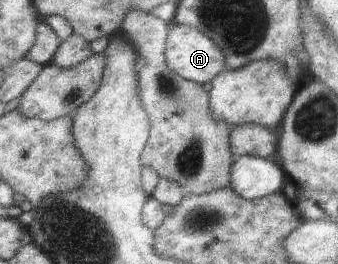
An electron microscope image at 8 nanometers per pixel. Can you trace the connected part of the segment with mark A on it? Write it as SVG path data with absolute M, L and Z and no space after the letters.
M173 23L169 26L164 58L171 71L174 71L183 79L201 85L211 82L216 75L225 71L226 67L224 53L221 53L220 47L217 47L207 34L185 24Z

